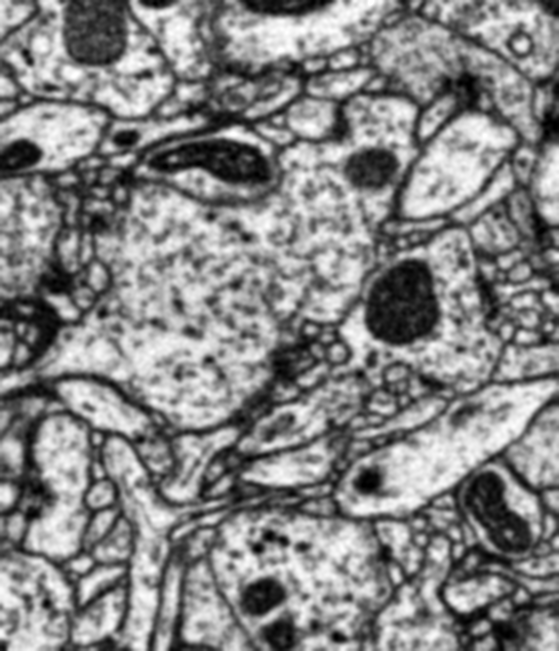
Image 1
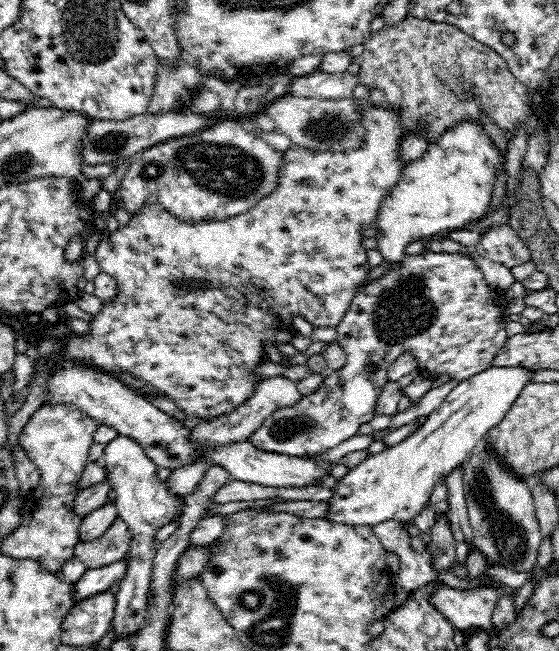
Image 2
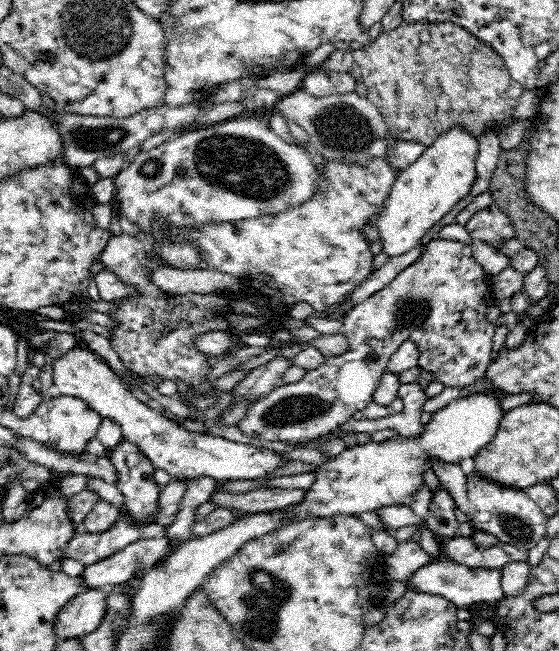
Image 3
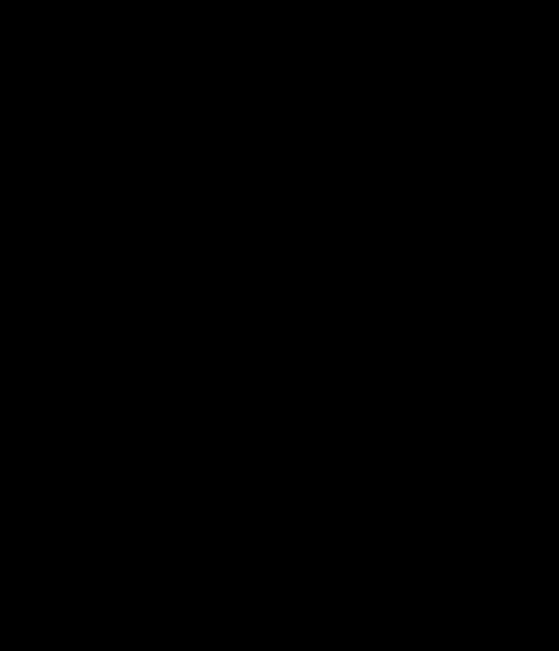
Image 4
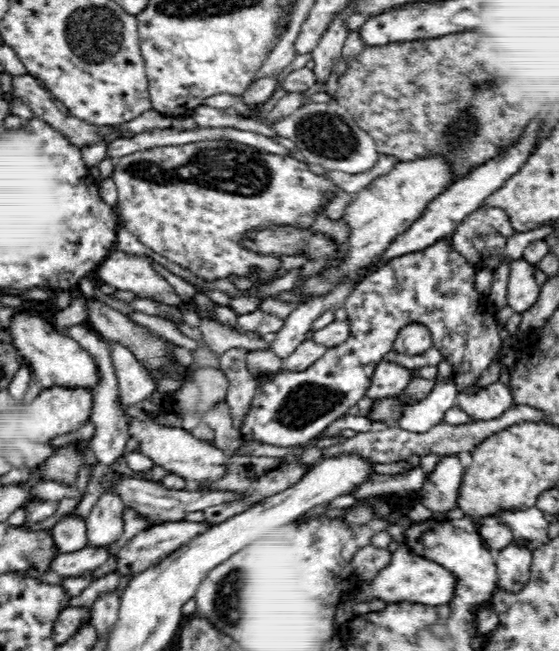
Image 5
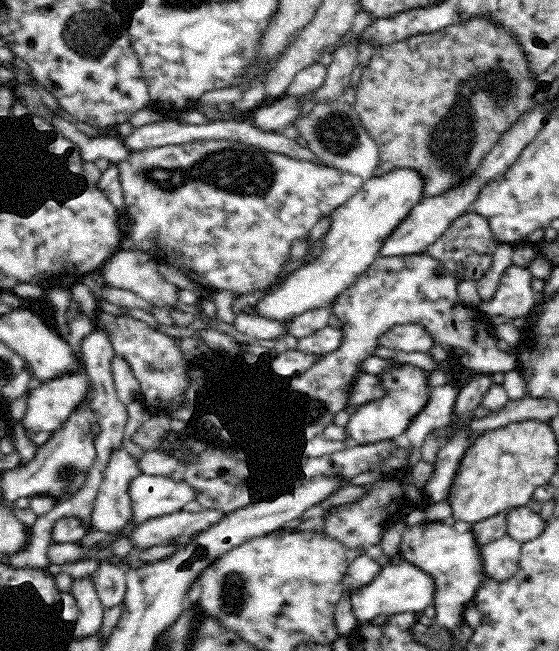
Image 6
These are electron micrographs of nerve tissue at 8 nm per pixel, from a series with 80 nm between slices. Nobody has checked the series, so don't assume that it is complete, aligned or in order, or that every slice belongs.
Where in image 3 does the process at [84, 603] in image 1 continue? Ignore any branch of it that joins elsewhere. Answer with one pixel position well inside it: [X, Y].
[144, 554]

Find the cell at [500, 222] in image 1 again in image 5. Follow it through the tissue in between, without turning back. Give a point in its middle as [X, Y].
[482, 237]

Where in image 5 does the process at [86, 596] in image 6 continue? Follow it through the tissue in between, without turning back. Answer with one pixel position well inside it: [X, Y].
[76, 649]

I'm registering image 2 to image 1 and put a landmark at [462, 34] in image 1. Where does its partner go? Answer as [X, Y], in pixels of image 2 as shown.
[455, 30]

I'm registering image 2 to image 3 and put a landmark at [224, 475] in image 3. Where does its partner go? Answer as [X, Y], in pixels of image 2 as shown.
[233, 475]

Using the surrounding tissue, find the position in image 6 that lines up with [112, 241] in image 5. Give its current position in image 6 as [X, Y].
[114, 244]

